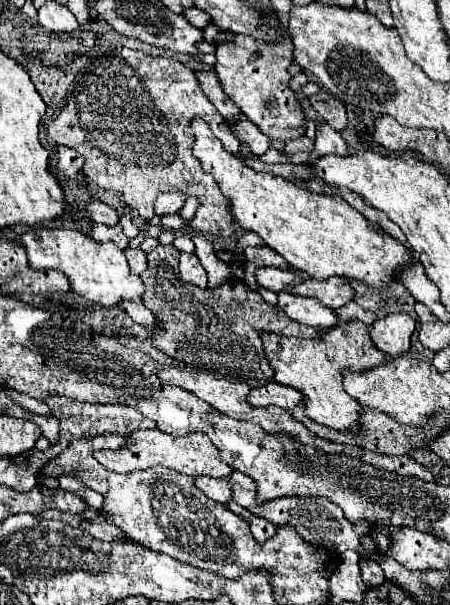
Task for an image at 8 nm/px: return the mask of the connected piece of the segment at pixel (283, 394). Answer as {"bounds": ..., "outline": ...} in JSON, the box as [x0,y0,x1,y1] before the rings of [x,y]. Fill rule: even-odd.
{"bounds":[248,381,304,409],"outline":[[[270,381],[262,387],[254,387],[248,395],[248,403],[254,407],[282,407],[282,409],[292,409],[296,407],[304,395],[298,389],[288,389],[286,385],[280,385],[276,381]]]}

